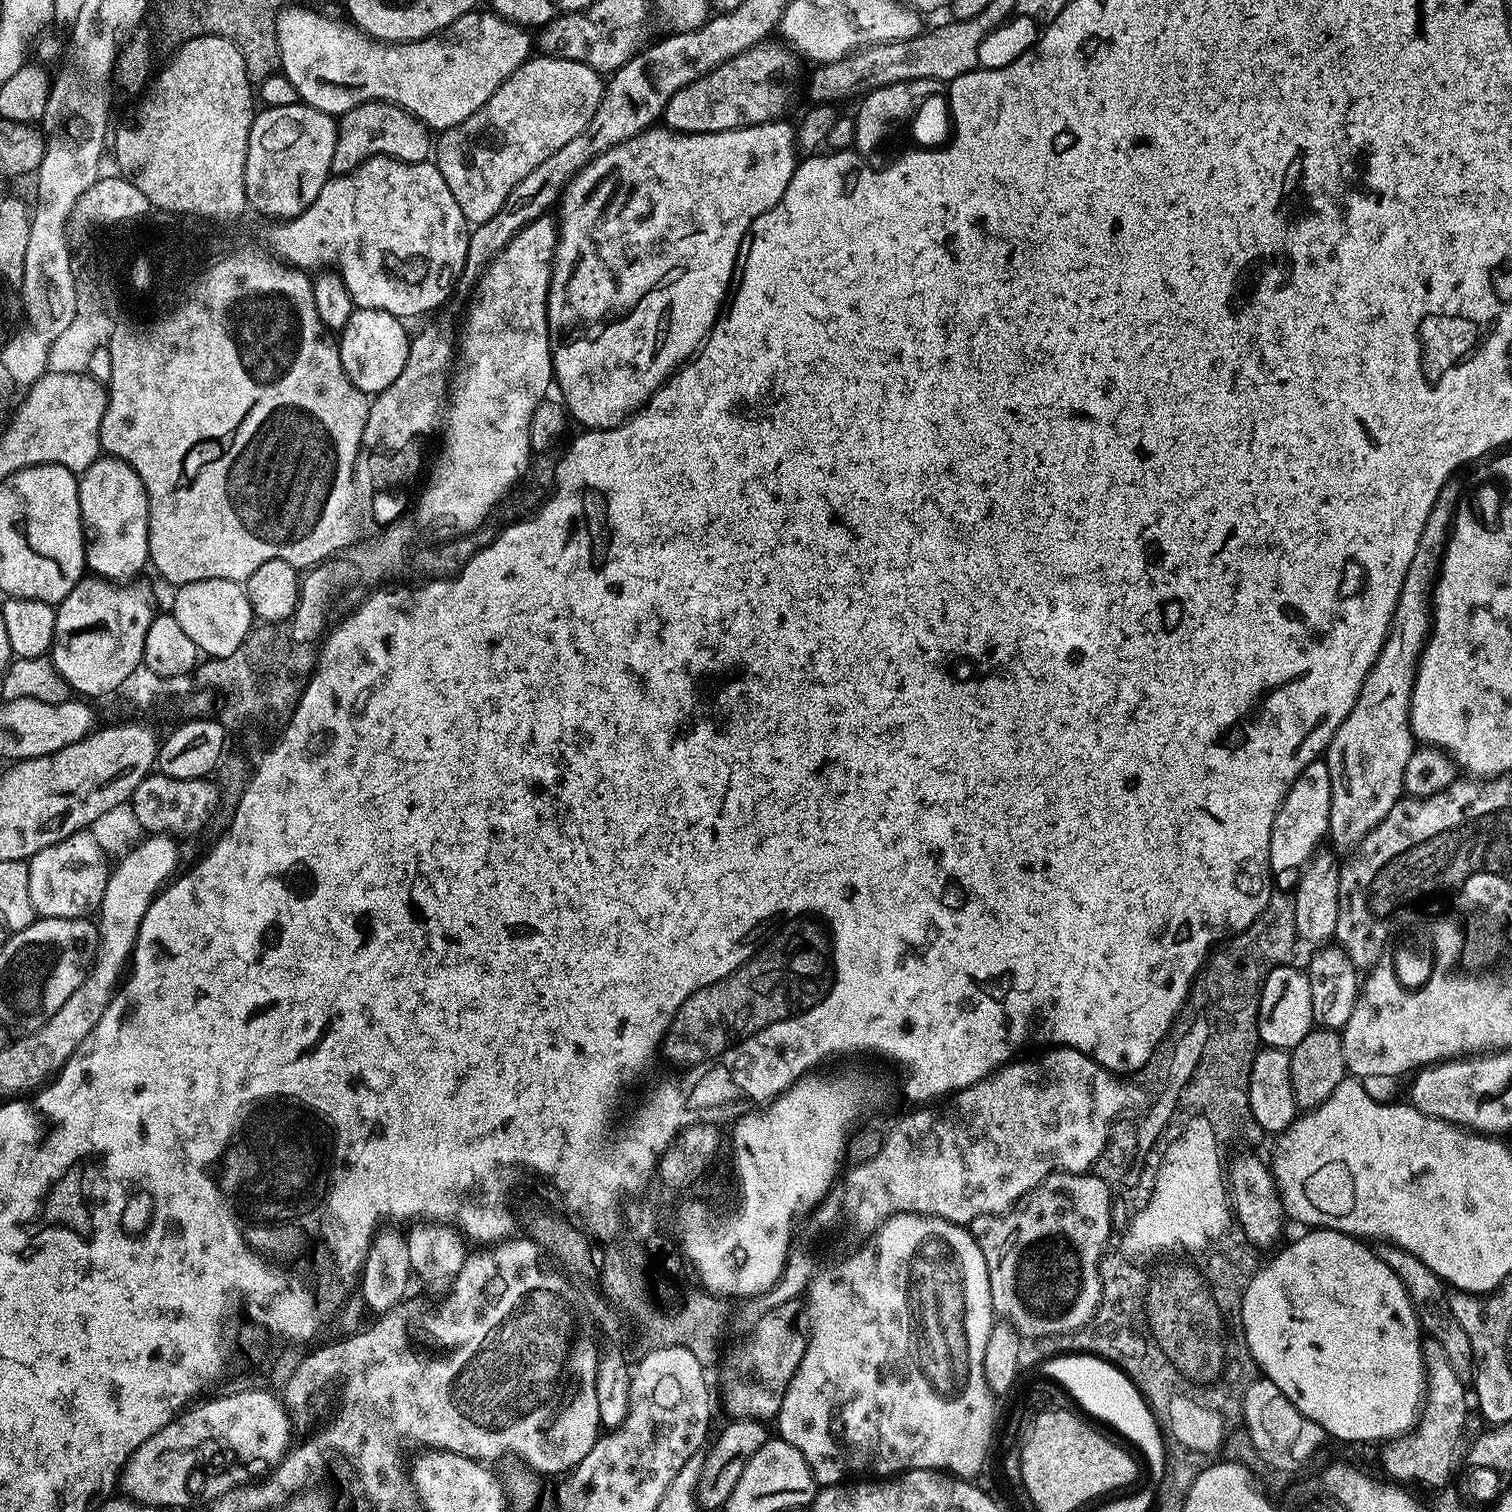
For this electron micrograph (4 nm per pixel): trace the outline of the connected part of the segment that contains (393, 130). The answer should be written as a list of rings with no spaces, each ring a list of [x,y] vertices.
[[[371,100],[351,108],[339,117],[334,142],[332,176],[341,176],[354,170],[362,162],[375,156],[389,156],[402,162],[423,164],[429,159],[434,140],[429,129],[417,118],[397,104],[385,104],[382,100]]]

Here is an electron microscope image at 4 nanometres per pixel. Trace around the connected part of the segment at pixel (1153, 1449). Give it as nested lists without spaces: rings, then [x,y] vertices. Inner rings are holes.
[[[1066,1352],[1064,1356],[1058,1356],[1046,1361],[1042,1366],[1042,1372],[1044,1374],[1042,1376],[1045,1379],[1058,1384],[1075,1403],[1077,1401],[1085,1409],[1082,1410],[1089,1417],[1094,1416],[1110,1424],[1125,1437],[1122,1437],[1125,1441],[1130,1440],[1146,1458],[1152,1483],[1158,1484],[1161,1481],[1166,1468],[1166,1450],[1159,1421],[1148,1403],[1146,1403],[1144,1396],[1119,1367],[1095,1354]]]

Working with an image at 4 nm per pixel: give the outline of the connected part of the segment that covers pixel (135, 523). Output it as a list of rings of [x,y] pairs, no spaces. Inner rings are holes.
[[[101,455],[85,470],[78,480],[80,486],[80,521],[84,523],[86,564],[97,577],[109,582],[128,582],[143,570],[148,559],[148,495],[142,486],[142,478],[125,460]]]

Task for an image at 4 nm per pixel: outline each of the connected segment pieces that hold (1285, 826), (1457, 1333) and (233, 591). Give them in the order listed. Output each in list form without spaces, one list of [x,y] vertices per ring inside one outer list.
[[[1323,759],[1302,772],[1294,782],[1291,792],[1284,799],[1284,806],[1276,815],[1276,825],[1272,828],[1270,840],[1270,866],[1275,887],[1280,890],[1292,890],[1300,883],[1300,877],[1308,864],[1325,843],[1330,826],[1330,808],[1332,806],[1332,786],[1330,770]]]
[[[1391,1242],[1377,1244],[1380,1245],[1375,1245],[1376,1256],[1382,1258],[1382,1262],[1386,1262],[1386,1266],[1394,1270],[1394,1274],[1398,1274],[1398,1278],[1408,1291],[1408,1296],[1412,1299],[1412,1304],[1418,1311],[1423,1331],[1431,1339],[1442,1342],[1442,1350],[1446,1350],[1451,1357],[1452,1365],[1461,1378],[1471,1377],[1474,1372],[1474,1361],[1470,1338],[1466,1338],[1466,1330],[1462,1330],[1458,1318],[1454,1318],[1452,1307],[1448,1304],[1449,1293],[1446,1291],[1444,1281],[1438,1278],[1438,1274],[1434,1274],[1434,1270],[1430,1270],[1430,1266],[1426,1266],[1426,1262],[1422,1262],[1422,1258],[1418,1258],[1410,1250]]]
[[[210,578],[202,582],[179,585],[175,592],[170,614],[190,637],[190,642],[194,642],[194,646],[205,657],[234,654],[234,650],[242,646],[242,638],[246,638],[246,634],[254,627],[248,590],[239,580]]]

